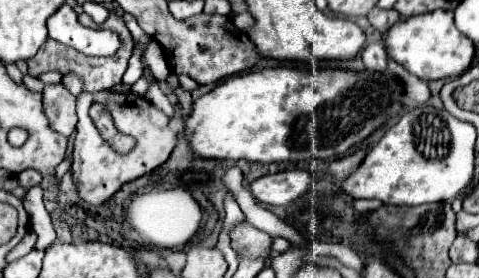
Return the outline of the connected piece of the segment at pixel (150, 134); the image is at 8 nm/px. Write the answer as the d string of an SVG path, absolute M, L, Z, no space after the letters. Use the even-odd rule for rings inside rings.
M113 91L83 93L77 99L77 115L79 115L79 123L77 123L71 173L73 173L73 183L77 187L79 197L89 205L103 205L121 189L121 185L125 185L133 179L139 179L139 177L151 173L155 167L163 165L169 159L169 153L175 149L175 143L177 143L175 133L167 125L169 123L167 115L163 111L155 109L145 97L139 97L133 93L113 93ZM93 103L101 103L103 107L107 107L107 111L111 113L111 117L115 121L115 127L121 133L137 139L137 145L131 153L119 155L101 139L99 131L95 129L91 117L89 117L89 107Z

